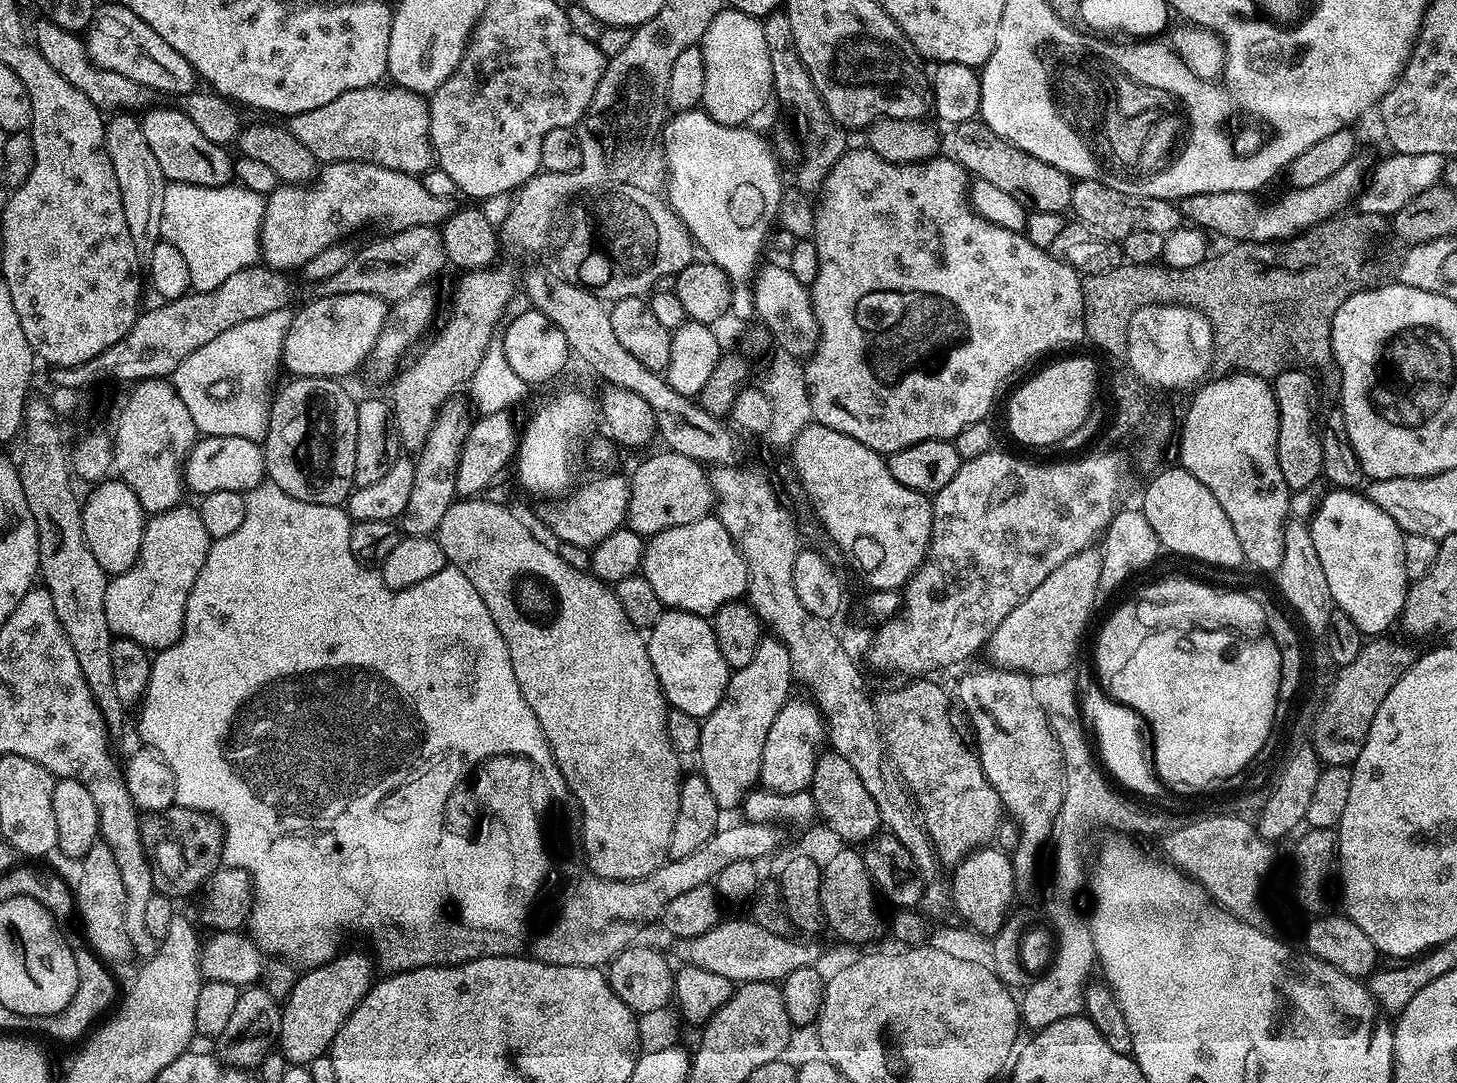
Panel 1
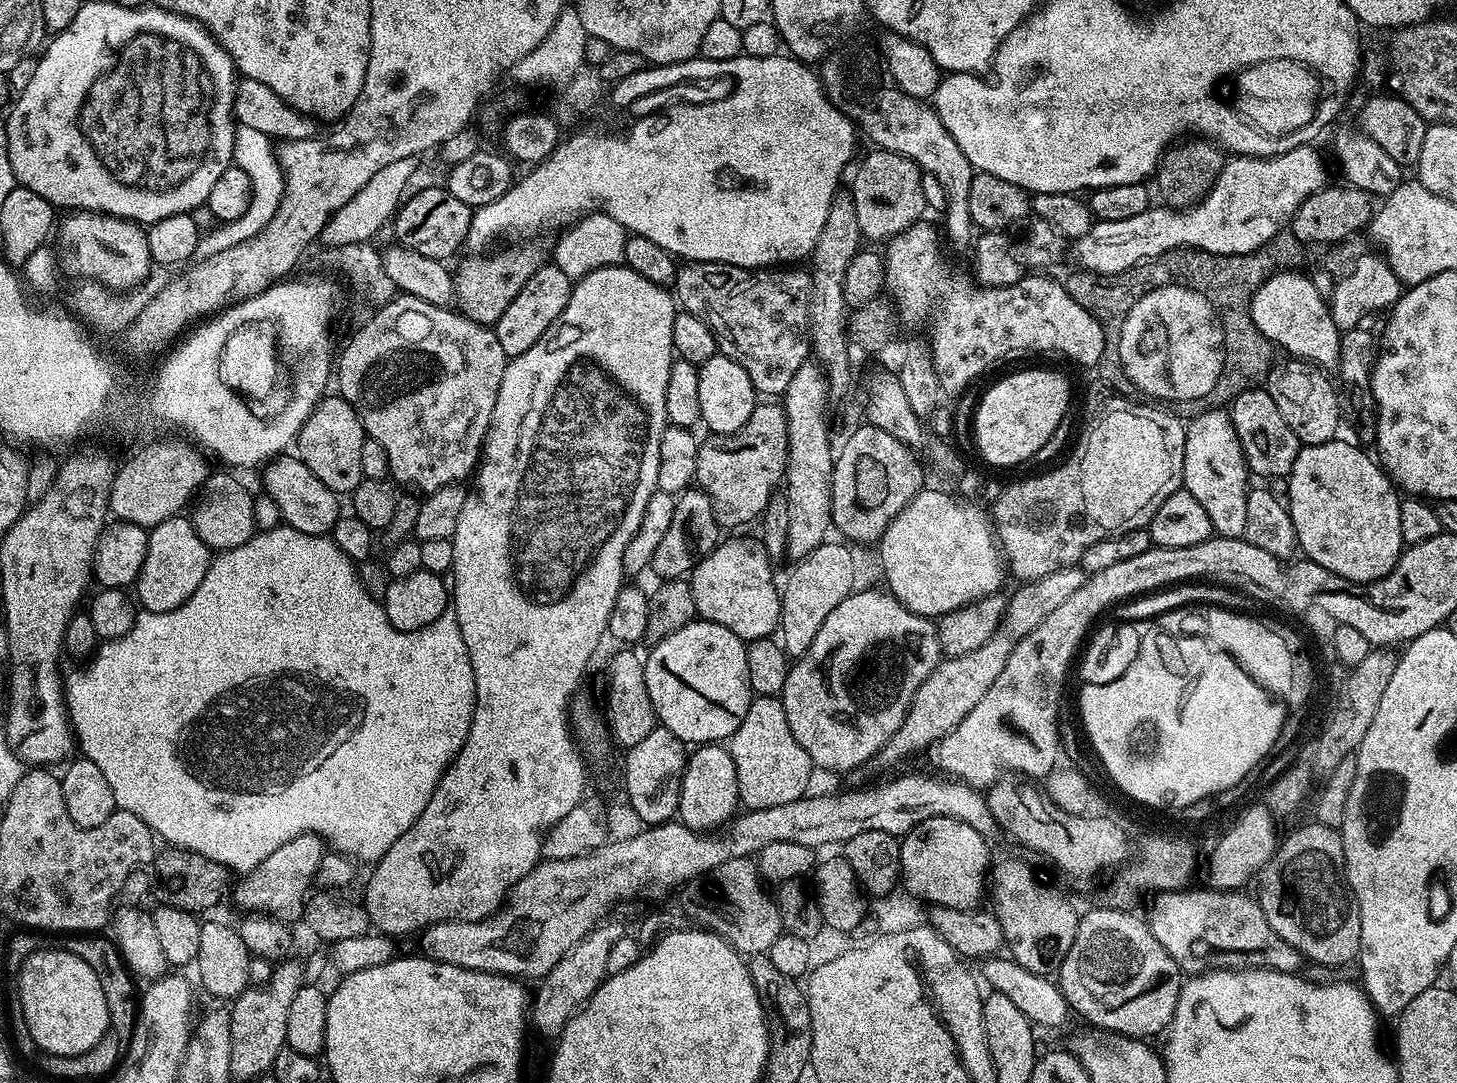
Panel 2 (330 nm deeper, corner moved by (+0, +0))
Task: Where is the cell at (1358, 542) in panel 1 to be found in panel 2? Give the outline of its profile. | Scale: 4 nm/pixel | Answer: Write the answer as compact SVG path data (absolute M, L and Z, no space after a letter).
M1337 438L1301 447L1294 458L1292 471L1286 477L1286 507L1292 515L1299 551L1304 551L1307 559L1355 584L1370 584L1390 574L1392 567L1400 560L1404 544L1400 525L1401 497L1379 463L1371 455L1368 457L1361 445L1348 440Z

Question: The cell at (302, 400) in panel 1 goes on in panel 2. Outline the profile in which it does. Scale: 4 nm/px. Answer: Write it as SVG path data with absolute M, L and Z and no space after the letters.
M339 394L325 395L314 411L307 413L299 425L294 441L298 458L328 489L337 494L350 494L364 479L362 446L366 433L358 414Z

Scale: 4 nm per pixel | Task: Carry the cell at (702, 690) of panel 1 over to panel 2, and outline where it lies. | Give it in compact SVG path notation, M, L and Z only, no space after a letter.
M694 619L682 630L677 630L675 634L670 634L670 638L662 638L662 642L651 645L649 656L644 660L644 669L646 670L646 690L650 690L650 702L654 702L656 719L663 727L673 732L679 740L684 741L688 746L703 746L706 744L715 744L717 742L727 741L742 726L742 718L746 718L746 710L752 704L754 693L750 686L750 674L746 674L746 644L740 640L726 626L718 626L709 620Z

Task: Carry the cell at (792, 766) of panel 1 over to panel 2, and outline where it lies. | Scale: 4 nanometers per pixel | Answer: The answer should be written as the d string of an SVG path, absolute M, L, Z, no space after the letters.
M853 591L851 596L847 596L842 602L838 602L838 606L834 606L834 610L827 616L826 622L822 622L822 627L818 630L814 642L810 642L810 650L806 650L806 654L802 654L789 667L786 686L782 693L784 709L786 710L786 722L790 722L790 734L794 734L794 738L798 738L798 746L802 746L802 750L806 750L806 754L810 754L813 765L817 769L825 768L828 772L848 772L851 768L866 763L867 760L869 763L879 752L882 745L900 729L918 686L922 686L922 682L926 682L928 675L936 669L937 664L942 659L937 625L929 617L914 614L905 604L900 603L895 596L887 591L860 591Z

